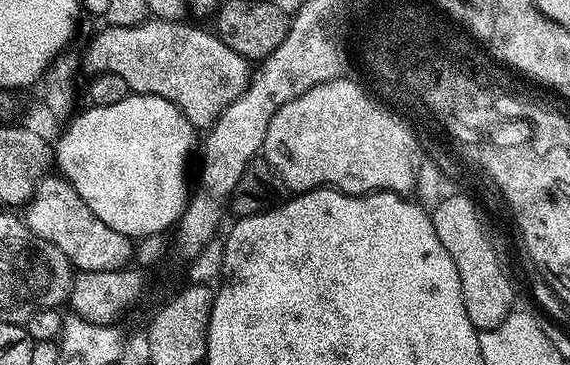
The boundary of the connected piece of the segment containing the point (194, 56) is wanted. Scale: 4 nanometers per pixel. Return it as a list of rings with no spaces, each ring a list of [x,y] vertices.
[[[150,18],[138,27],[102,26],[102,31],[83,51],[87,72],[123,77],[130,92],[154,95],[171,101],[195,129],[208,129],[245,92],[251,78],[251,63],[235,49],[227,49],[212,30],[192,27],[189,21],[168,23]]]

